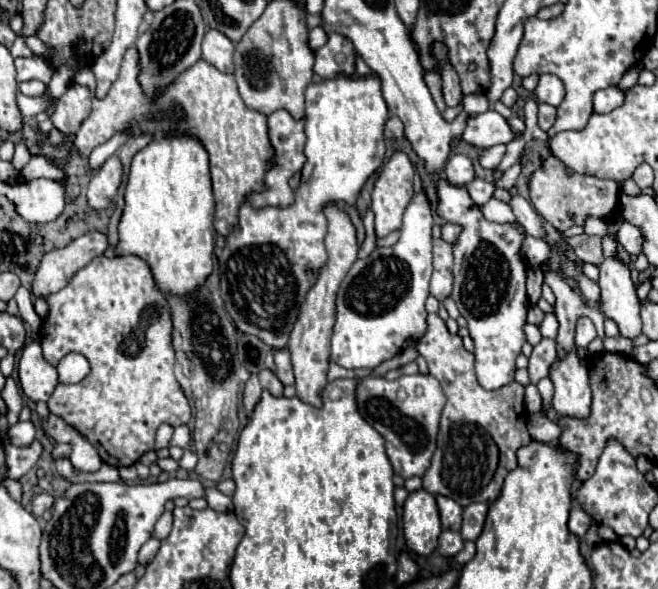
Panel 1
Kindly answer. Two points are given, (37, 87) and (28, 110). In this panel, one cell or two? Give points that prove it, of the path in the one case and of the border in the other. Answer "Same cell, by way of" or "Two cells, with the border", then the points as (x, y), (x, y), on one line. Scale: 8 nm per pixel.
Two cells, with the border (19, 90), (23, 92), (23, 94), (26, 94), (30, 97), (44, 96), (45, 94)

